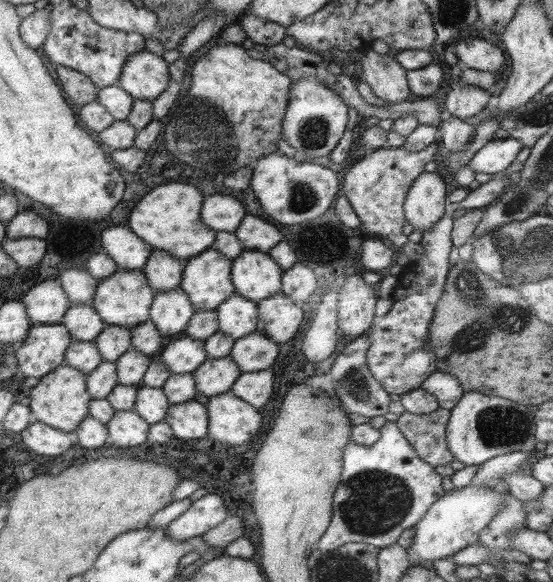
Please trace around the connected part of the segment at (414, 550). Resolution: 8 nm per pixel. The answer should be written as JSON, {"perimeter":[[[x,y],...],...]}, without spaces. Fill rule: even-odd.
{"perimeter":[[[465,486],[446,491],[427,509],[417,522],[411,546],[405,549],[407,562],[411,566],[420,566],[421,561],[439,560],[459,552],[459,550],[476,542],[479,533],[491,522],[502,507],[501,494],[491,488]]]}

